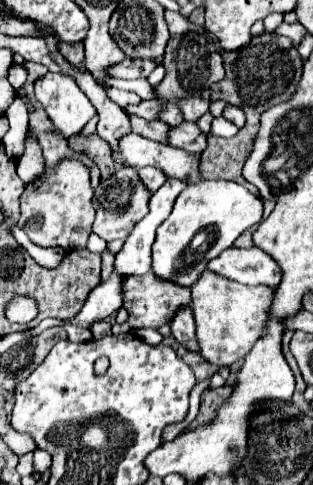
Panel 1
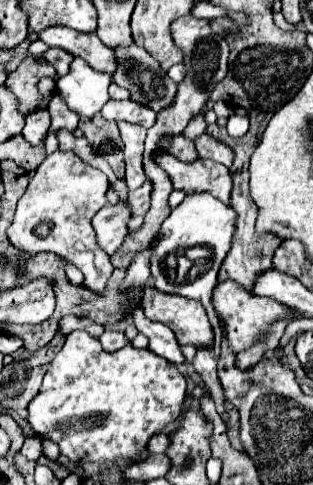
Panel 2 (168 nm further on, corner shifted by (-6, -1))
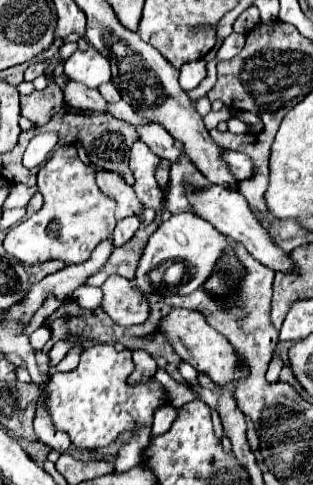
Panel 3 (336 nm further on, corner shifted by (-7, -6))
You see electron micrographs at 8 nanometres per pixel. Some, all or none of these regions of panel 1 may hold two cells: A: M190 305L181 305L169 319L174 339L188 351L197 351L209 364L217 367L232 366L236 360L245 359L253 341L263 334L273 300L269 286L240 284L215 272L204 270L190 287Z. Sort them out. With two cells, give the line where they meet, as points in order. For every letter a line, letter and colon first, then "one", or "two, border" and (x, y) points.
A: two, border (189, 305), (194, 318), (194, 333), (198, 351)

